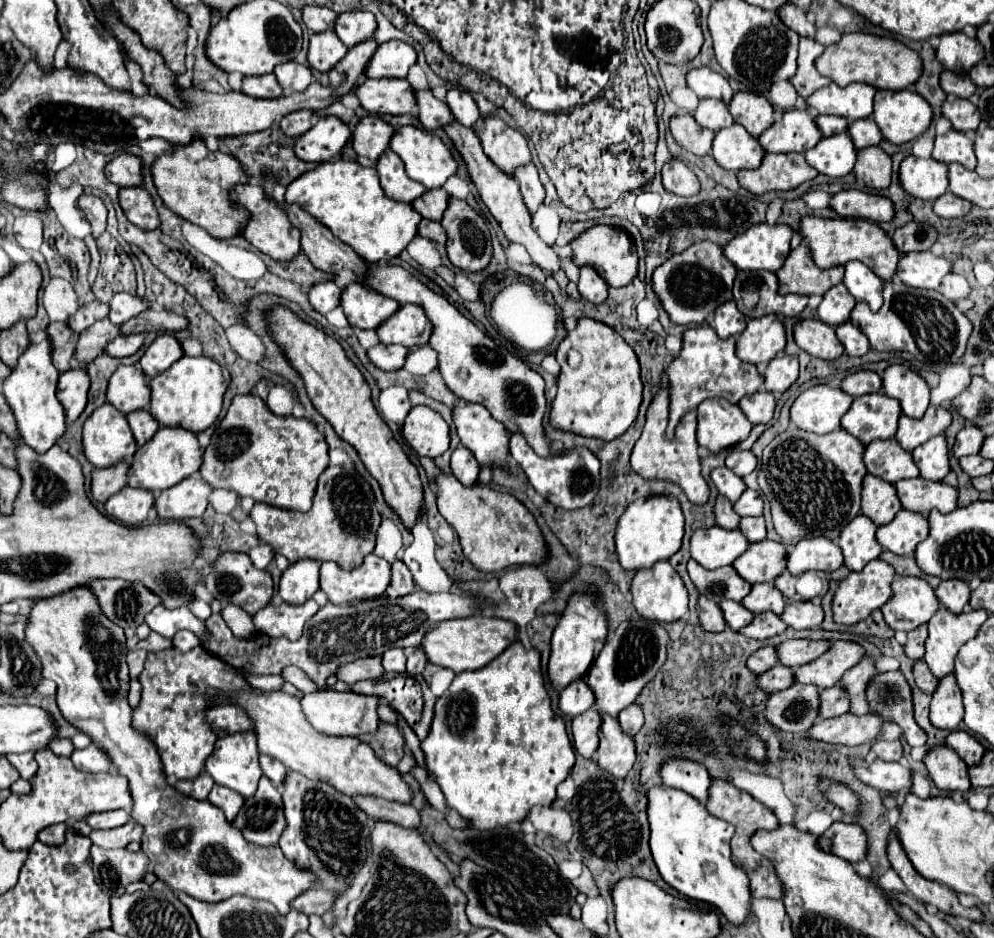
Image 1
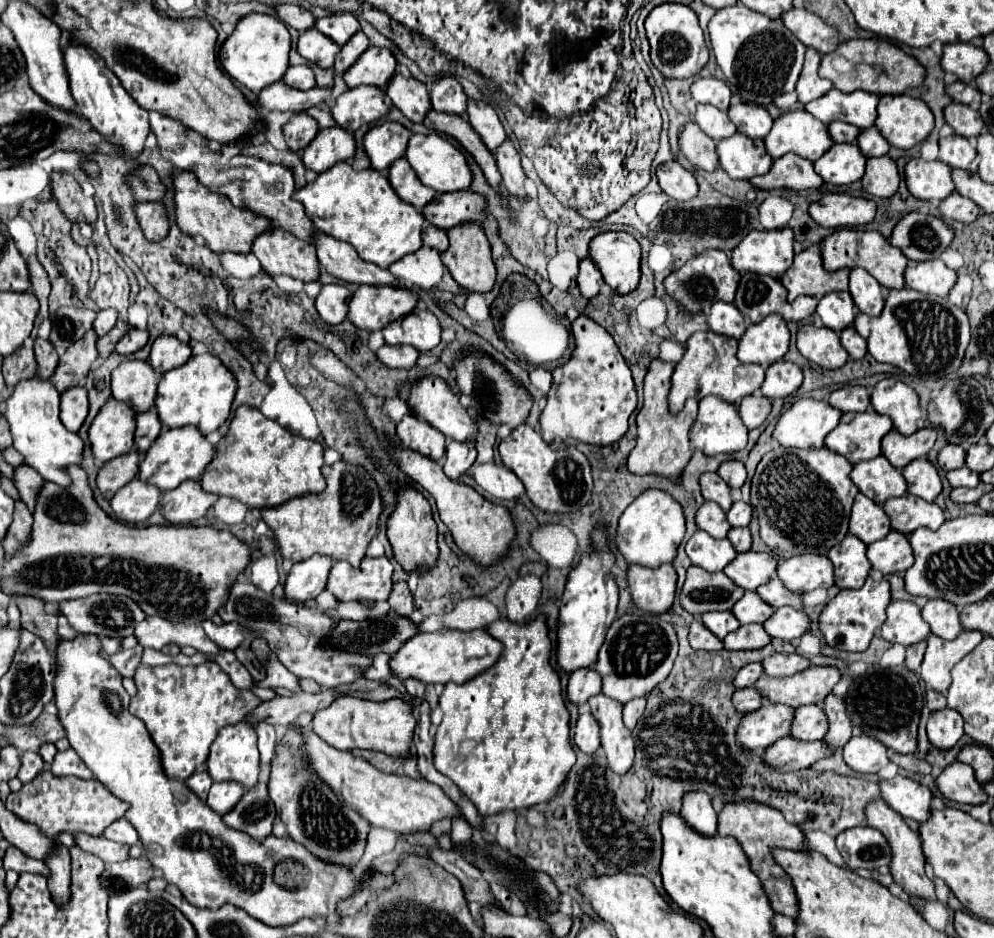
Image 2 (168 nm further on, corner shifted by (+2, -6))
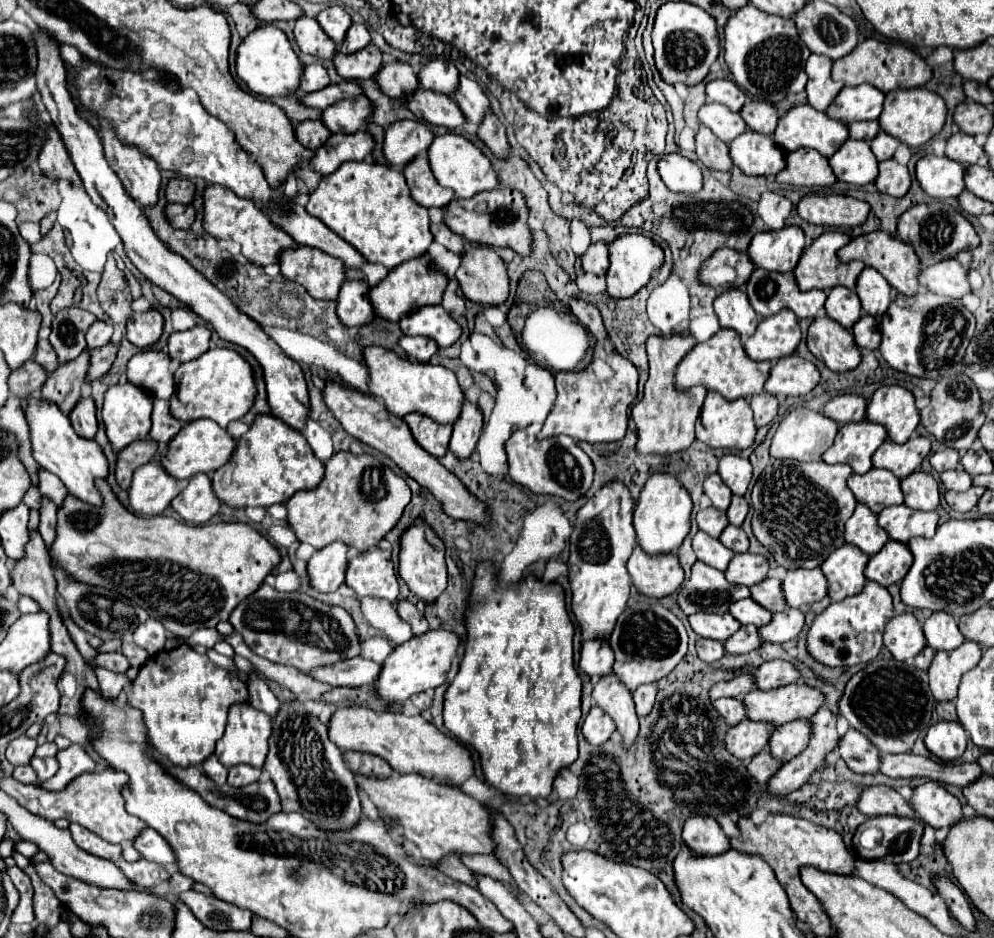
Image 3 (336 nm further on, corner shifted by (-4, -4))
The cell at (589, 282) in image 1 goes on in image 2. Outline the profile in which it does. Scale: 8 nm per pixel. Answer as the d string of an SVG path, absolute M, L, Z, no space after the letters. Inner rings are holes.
M583 258L579 264L579 274L577 274L577 286L581 294L585 298L593 298L595 294L599 294L601 284L603 284L603 278L595 262L591 258Z

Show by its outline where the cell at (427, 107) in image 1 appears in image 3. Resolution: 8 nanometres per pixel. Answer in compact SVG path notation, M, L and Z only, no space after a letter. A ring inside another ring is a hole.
M405 62L385 64L385 68L377 74L377 82L383 94L387 94L389 98L403 100L403 102L411 92L421 88L415 70Z

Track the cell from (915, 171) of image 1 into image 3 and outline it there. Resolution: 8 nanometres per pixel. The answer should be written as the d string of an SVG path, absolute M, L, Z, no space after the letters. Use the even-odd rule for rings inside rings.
M927 154L917 162L917 180L927 196L935 200L955 198L963 192L965 168L947 156Z

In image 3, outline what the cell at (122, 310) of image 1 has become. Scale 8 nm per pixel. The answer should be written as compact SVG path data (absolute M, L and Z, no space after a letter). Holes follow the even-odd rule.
M97 320L89 332L87 332L87 346L89 348L99 348L99 346L105 346L109 340L111 340L111 334L113 334L113 326L109 322L103 322L103 320Z

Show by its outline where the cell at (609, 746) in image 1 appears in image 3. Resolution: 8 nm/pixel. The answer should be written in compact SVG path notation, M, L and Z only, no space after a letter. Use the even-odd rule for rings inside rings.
M607 674L601 676L601 680L595 684L593 700L603 712L613 718L621 734L623 748L629 750L639 734L639 716L635 712L631 692L627 688L621 688L621 682L613 674Z

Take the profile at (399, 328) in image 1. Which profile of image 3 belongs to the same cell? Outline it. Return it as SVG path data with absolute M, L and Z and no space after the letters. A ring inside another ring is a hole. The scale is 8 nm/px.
M423 306L399 320L399 328L405 324L411 328L411 334L405 336L433 338L439 348L455 344L461 336L459 324L441 306Z

